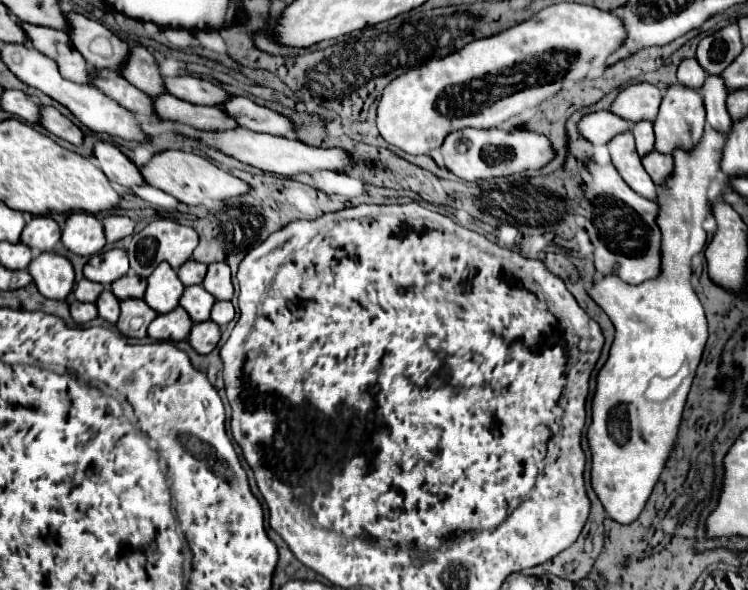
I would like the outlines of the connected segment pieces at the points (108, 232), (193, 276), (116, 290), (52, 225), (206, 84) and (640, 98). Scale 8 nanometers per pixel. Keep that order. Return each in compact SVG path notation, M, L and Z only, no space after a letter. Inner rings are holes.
M109 215L103 219L103 227L105 227L105 237L109 243L115 243L127 235L133 233L135 223L129 217L121 217L121 215Z
M189 259L189 261L177 271L179 279L181 279L183 285L187 285L187 287L189 287L189 285L201 285L205 273L207 273L207 265L205 265L205 263L197 263L197 261L193 261L193 259Z
M131 271L125 277L113 281L113 285L111 285L111 291L119 301L123 301L123 299L141 299L145 295L145 289L147 289L147 279L137 277Z
M37 215L25 225L21 233L21 241L37 253L53 251L55 245L61 241L61 229L51 217Z
M165 77L165 87L169 87L171 95L195 105L223 105L233 97L211 81L197 77Z
M637 83L627 87L617 95L611 105L611 111L631 123L637 121L655 121L661 105L661 91L649 83Z

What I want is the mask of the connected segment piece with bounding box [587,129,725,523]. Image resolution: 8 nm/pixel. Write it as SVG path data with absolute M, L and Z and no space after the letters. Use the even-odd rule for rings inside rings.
M707 129L693 153L679 151L673 155L675 171L659 189L661 213L657 223L663 233L661 277L643 281L641 285L627 285L619 277L609 275L595 281L589 289L589 295L615 325L615 341L609 359L597 375L593 423L587 431L587 439L593 453L593 489L605 505L605 513L617 523L633 523L641 515L667 465L677 443L685 399L707 343L707 319L689 279L691 255L699 253L707 241L701 225L709 213L707 189L719 171L717 149L723 145L725 137L715 129ZM653 357L671 357L673 363L687 363L689 367L689 375L665 401L645 399L645 389L653 377Z

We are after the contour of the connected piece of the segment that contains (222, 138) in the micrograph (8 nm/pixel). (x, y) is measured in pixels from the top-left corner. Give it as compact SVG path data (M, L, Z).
M233 129L233 131L225 131L225 133L201 133L199 135L203 143L213 145L217 149L221 149L223 153L253 165L261 171L271 171L283 177L293 177L297 173L313 173L313 171L347 171L351 167L357 165L355 157L341 149L341 147L315 147L309 143L303 143L299 139L287 139L287 137L275 137L275 135L265 135L265 133L253 133L249 129Z

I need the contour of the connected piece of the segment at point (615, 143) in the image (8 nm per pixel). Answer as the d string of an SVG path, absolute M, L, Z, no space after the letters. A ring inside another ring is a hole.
M621 133L609 141L609 153L615 169L625 179L625 183L645 199L657 199L657 187L653 185L649 173L643 169L641 159L635 151L635 141L631 133Z

